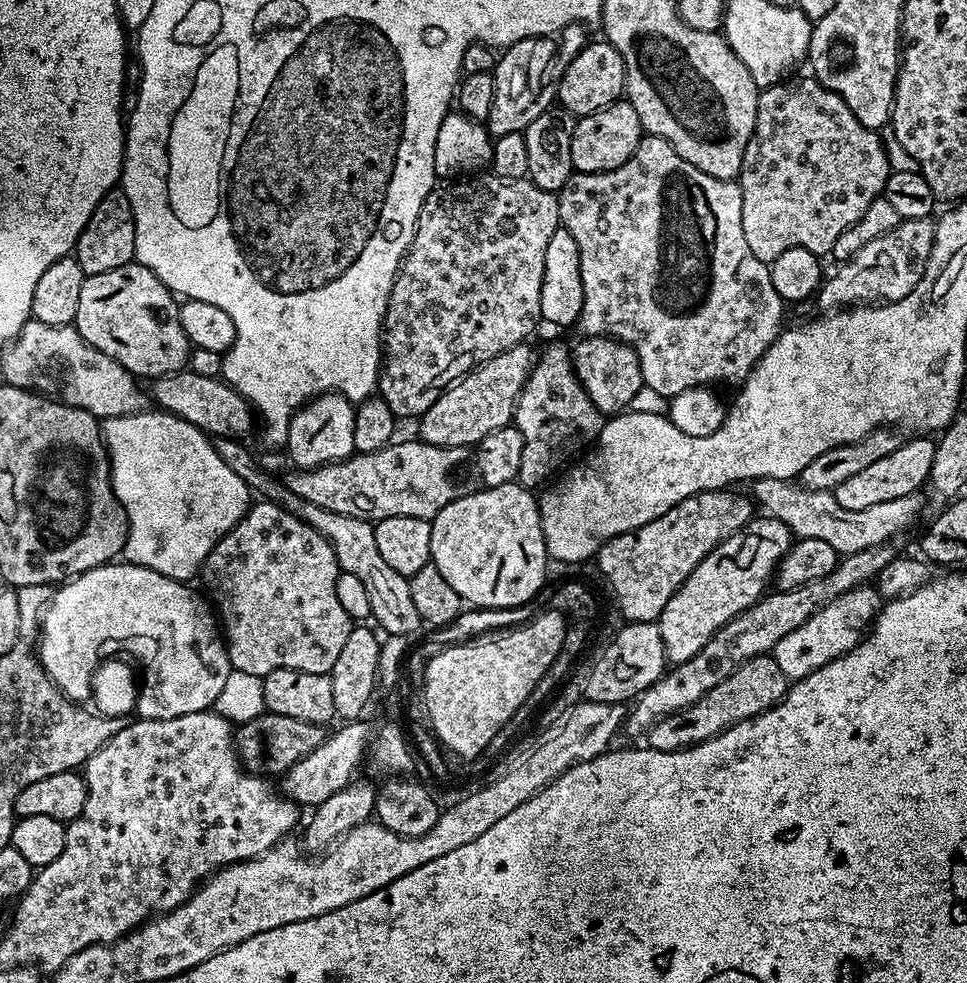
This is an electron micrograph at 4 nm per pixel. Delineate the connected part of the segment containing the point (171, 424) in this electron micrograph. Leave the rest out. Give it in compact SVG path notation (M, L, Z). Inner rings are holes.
M145 410L143 412L135 412L129 416L123 417L124 433L111 433L110 439L107 441L108 450L111 459L114 461L115 467L112 469L112 488L116 491L116 497L120 500L120 505L126 510L128 515L128 541L124 544L122 553L125 561L137 564L138 566L146 566L150 570L154 570L158 574L162 574L171 580L181 582L191 581L191 576L200 576L202 569L207 561L208 555L214 550L217 542L223 538L227 532L233 528L237 522L248 512L250 507L250 491L249 488L234 471L226 466L226 462L219 457L217 445L199 428L195 428L190 422L180 420L170 412L163 410Z

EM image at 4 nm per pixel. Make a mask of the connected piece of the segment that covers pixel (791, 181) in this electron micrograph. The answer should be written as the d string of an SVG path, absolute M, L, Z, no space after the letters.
M805 74L801 80L792 79L781 79L780 83L760 92L754 130L744 151L738 177L738 183L742 190L742 234L746 234L746 243L754 253L754 258L758 258L767 265L772 264L774 258L778 258L778 254L782 254L782 250L791 248L810 250L819 257L831 253L838 234L842 234L842 230L854 226L854 222L858 222L858 218L862 218L862 214L866 214L866 206L870 206L870 202L874 202L881 196L890 171L888 152L884 149L883 142L880 141L881 133L879 131L862 126L862 122L858 122L858 118L854 118L850 106L846 106L846 102L842 102L842 98L838 98L838 94L826 90L826 86L819 84L811 75Z

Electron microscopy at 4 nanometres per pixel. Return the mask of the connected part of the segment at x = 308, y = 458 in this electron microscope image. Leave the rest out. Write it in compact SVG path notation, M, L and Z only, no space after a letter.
M323 392L321 396L315 396L309 400L303 408L299 408L292 416L292 421L288 427L288 439L286 449L288 456L293 460L297 469L321 468L327 464L337 464L338 461L346 459L347 456L356 452L354 446L354 418L356 410L353 401L348 400L339 392Z

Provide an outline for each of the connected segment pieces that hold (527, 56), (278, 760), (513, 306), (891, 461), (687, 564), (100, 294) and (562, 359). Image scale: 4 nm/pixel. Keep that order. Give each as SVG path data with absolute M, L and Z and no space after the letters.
M571 24L560 32L550 36L531 36L522 42L514 42L510 47L503 49L502 55L497 59L496 70L492 81L494 82L494 102L490 106L490 114L486 121L488 135L495 138L502 134L514 134L523 132L538 118L538 114L548 111L557 103L556 91L562 82L562 74L566 74L566 66L569 61L584 49L586 43L585 25Z
M265 711L257 720L246 722L235 729L236 754L249 773L265 778L280 778L290 770L290 766L294 766L294 762L302 762L302 758L322 746L326 739L324 731L321 725L302 722L302 718L286 718L286 714Z
M476 174L471 178L465 179L463 182L452 182L447 186L448 188L440 188L441 186L433 187L431 194L426 198L426 202L420 211L420 217L416 223L416 233L412 239L412 244L408 247L408 252L404 256L404 262L400 265L400 271L396 273L396 281L390 290L390 298L388 299L388 313L384 316L384 327L382 329L382 367L378 377L378 394L390 406L390 410L397 416L397 418L404 418L404 416L412 416L418 418L430 406L434 406L436 399L441 396L446 388L457 383L460 377L466 375L467 372L472 371L473 368L479 368L490 358L494 358L498 354L502 354L506 350L510 350L516 344L523 344L529 339L528 335L536 328L536 323L541 323L542 317L540 314L540 307L542 306L542 274L546 266L546 245L550 243L550 238L554 238L554 230L562 227L560 223L560 201L557 193L547 192L538 186L534 186L531 180L525 178L523 180L503 180L501 176L495 174Z
M932 438L924 439L928 440L909 439L901 448L894 450L894 454L886 454L886 458L881 458L880 461L866 466L866 470L859 471L852 478L846 478L846 482L842 482L842 486L834 489L836 501L842 506L846 506L846 510L866 510L866 506L878 506L878 502L890 502L894 498L919 493L921 491L919 488L925 487L927 478L932 473L932 463L936 453L936 440Z
M740 490L694 494L678 502L678 506L666 510L666 514L654 518L654 522L646 522L646 526L635 528L626 534L618 534L600 547L600 551L594 557L594 564L600 567L601 574L608 579L608 584L620 603L620 612L625 616L625 621L633 624L651 624L659 621L662 610L666 610L666 602L670 602L670 598L674 598L682 582L690 578L694 566L698 566L698 562L702 562L702 558L706 558L710 550L714 550L723 540L730 538L730 534L742 530L742 526L754 519L753 501L749 497L748 501L742 493L736 491Z
M138 262L118 266L118 270L106 270L102 274L85 275L82 302L78 304L74 327L88 344L126 366L126 370L130 370L137 378L175 376L189 367L190 345L180 321L177 297L146 266Z
M546 345L544 353L541 351L537 355L532 372L516 403L514 427L522 434L524 443L519 483L536 490L545 482L551 481L557 475L555 472L567 460L575 461L585 449L595 445L601 430L604 429L605 419L605 413L594 406L576 376L569 345Z

